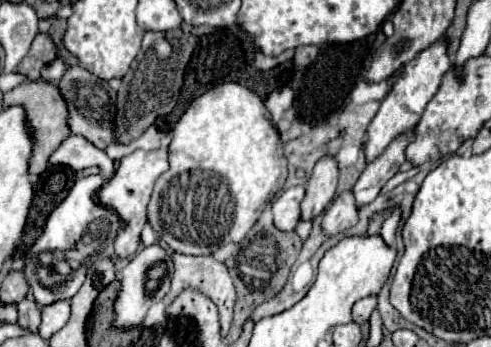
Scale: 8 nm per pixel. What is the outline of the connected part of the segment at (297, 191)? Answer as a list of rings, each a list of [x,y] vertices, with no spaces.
[[[293,186],[285,190],[275,202],[273,202],[273,216],[275,216],[275,228],[283,232],[295,230],[299,222],[299,204],[305,196],[303,186]]]

